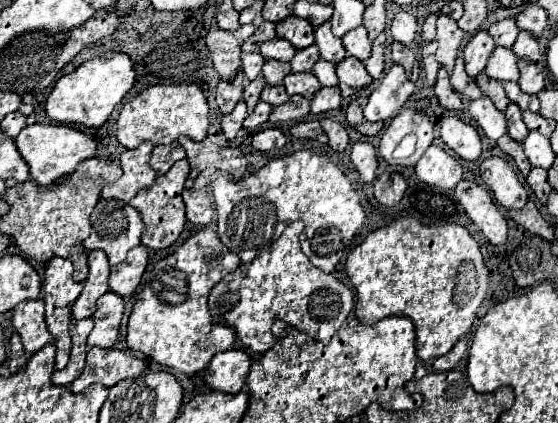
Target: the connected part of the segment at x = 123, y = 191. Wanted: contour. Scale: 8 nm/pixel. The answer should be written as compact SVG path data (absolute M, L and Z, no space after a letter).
M145 141L137 149L123 151L121 153L123 175L115 183L103 187L101 197L103 199L129 201L129 199L133 199L137 195L137 191L149 187L155 181L155 177L157 177L157 173L149 165L151 149L153 149L153 143Z

